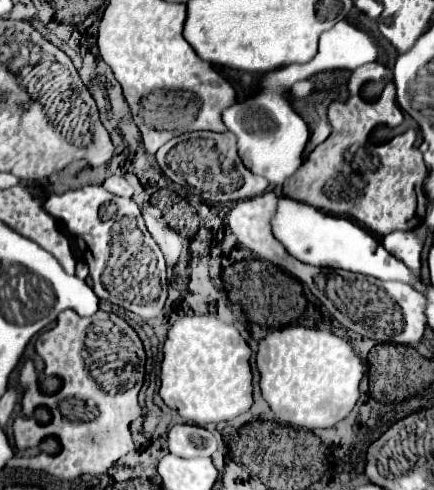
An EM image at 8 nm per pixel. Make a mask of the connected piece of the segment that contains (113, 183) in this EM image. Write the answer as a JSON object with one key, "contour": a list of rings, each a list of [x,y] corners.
{"contour":[[[109,176],[105,178],[103,182],[103,188],[105,190],[111,190],[113,194],[119,194],[119,196],[133,196],[135,190],[129,186],[129,182],[121,176]]]}

